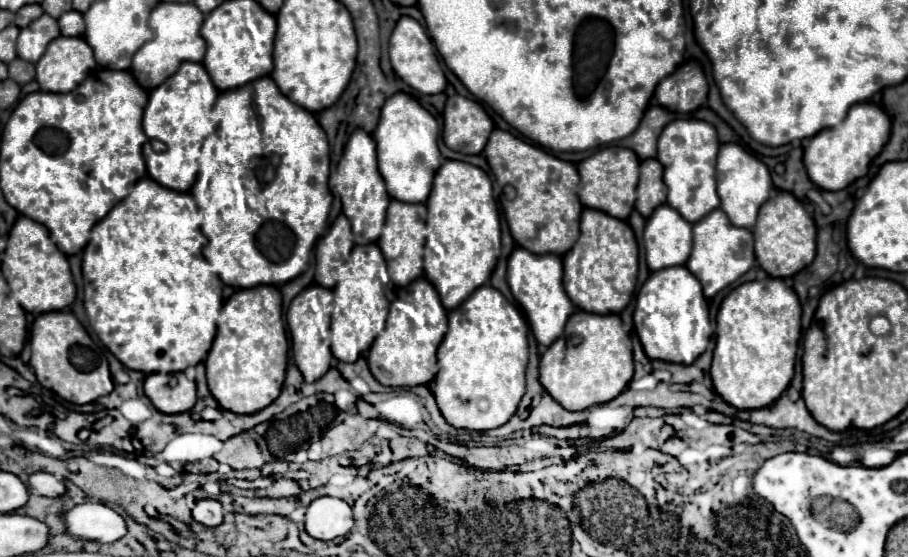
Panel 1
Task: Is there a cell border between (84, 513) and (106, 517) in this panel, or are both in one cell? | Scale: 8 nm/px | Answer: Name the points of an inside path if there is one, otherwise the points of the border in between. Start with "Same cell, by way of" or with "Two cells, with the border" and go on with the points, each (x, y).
Same cell, by way of (95, 516)

